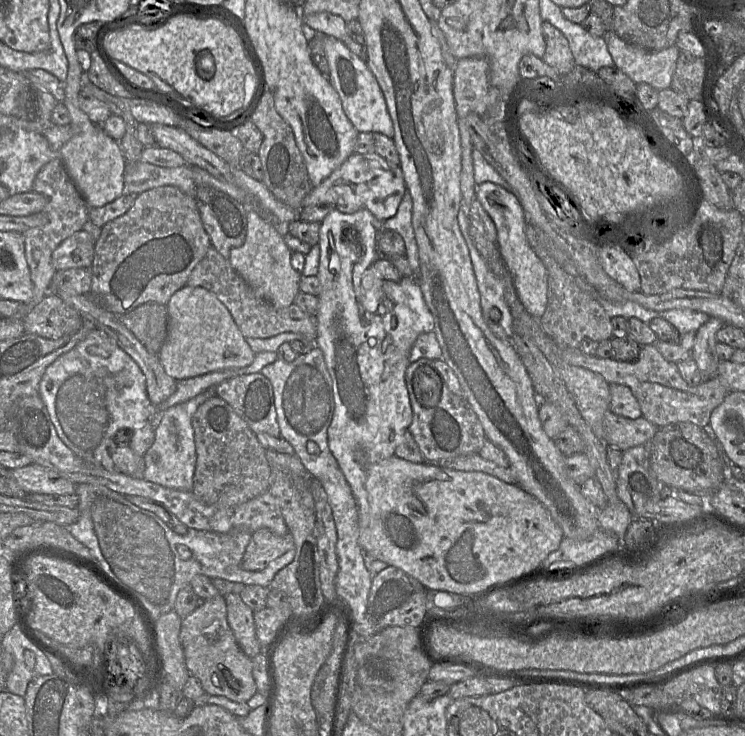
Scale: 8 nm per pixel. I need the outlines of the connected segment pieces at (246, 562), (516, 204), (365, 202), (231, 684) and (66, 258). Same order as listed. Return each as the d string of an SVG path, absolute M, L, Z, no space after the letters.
M267 528L258 529L252 533L241 561L241 568L247 571L262 571L293 548L295 544L290 532L285 536L278 536Z
M492 182L476 185L476 199L491 217L497 229L497 246L501 258L509 270L517 296L525 309L533 317L540 319L548 304L548 273L547 270L530 247L525 235L524 210L514 193Z
M352 153L329 177L312 187L302 207L329 204L343 213L369 210L378 220L393 217L405 194L406 184L399 165L388 162L377 153Z
M225 596L205 600L182 619L179 634L189 674L198 678L206 694L224 696L231 701L247 703L257 692L252 675L252 660L238 645L227 620Z
M80 230L62 241L53 251L51 262L56 271L91 268L96 241L86 230Z

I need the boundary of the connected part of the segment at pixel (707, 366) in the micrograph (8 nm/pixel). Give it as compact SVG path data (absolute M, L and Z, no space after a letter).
M710 317L696 332L695 344L692 349L692 359L695 361L702 381L716 376L719 359L716 353L717 332L725 326L724 322Z

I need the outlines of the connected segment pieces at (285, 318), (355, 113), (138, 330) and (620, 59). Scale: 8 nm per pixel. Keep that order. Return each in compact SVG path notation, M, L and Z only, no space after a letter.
M211 246L204 258L192 270L187 284L203 287L216 295L232 315L244 338L270 338L285 332L294 332L316 341L317 321L314 314L302 311L296 304L276 307L258 294L233 269L228 259Z
M323 37L324 51L329 66L329 81L338 93L342 108L358 132L379 132L394 137L394 127L381 88L366 61L348 49L342 40Z
M155 302L144 303L119 317L149 352L159 353L167 335L166 305Z
M606 31L603 37L615 66L634 83L647 83L658 91L670 88L680 55L676 45L650 51L625 42L614 31Z

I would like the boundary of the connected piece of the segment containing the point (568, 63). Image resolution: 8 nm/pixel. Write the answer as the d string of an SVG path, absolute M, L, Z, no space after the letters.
M548 21L542 22L542 33L546 43L542 58L561 75L568 74L576 63L567 38Z

